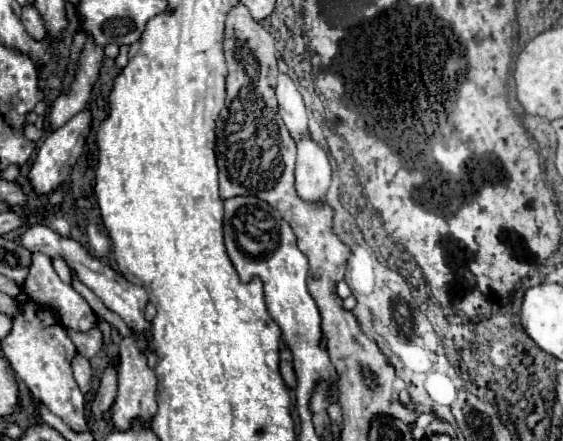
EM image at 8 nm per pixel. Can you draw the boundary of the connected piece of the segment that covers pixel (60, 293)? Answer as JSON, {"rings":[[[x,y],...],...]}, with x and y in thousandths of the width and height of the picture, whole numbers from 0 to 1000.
{"rings":[[[60,571],[57,576],[57,603],[53,603],[53,621],[43,639],[43,658],[71,689],[85,694],[96,703],[96,712],[103,717],[103,726],[124,744],[124,748],[139,748],[139,753],[156,753],[160,744],[171,739],[174,721],[167,712],[167,703],[160,698],[160,689],[117,639],[107,635],[107,626],[99,621],[99,612],[92,608],[92,590],[89,580],[78,580],[75,571]]]}

